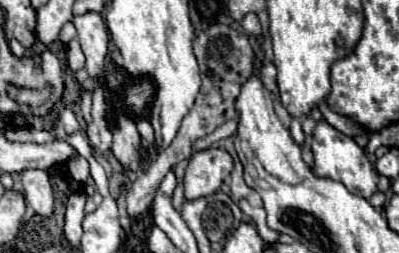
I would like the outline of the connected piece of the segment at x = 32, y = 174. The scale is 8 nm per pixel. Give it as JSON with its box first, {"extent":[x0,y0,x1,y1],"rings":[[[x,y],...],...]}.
{"extent":[21,169,55,217],"rings":[[[29,169],[21,173],[21,181],[25,187],[25,199],[33,207],[33,211],[41,217],[51,217],[53,215],[53,205],[55,205],[55,195],[53,187],[49,183],[49,173],[39,171],[39,169]]]}

